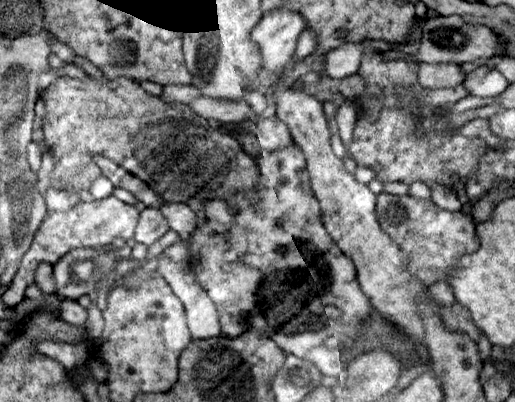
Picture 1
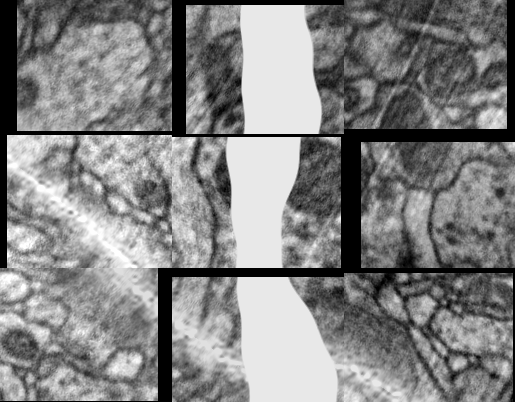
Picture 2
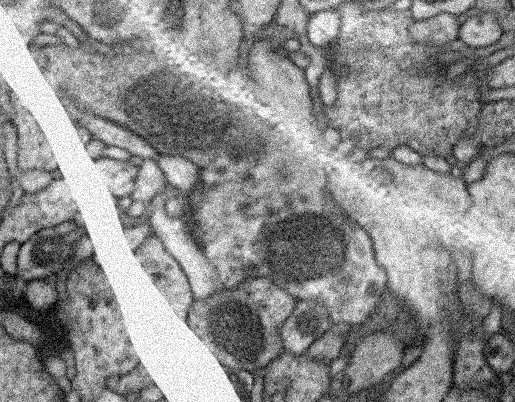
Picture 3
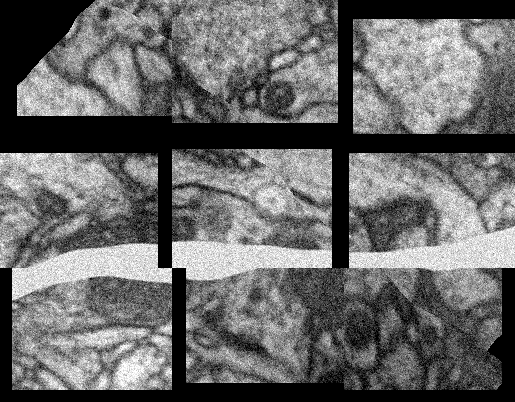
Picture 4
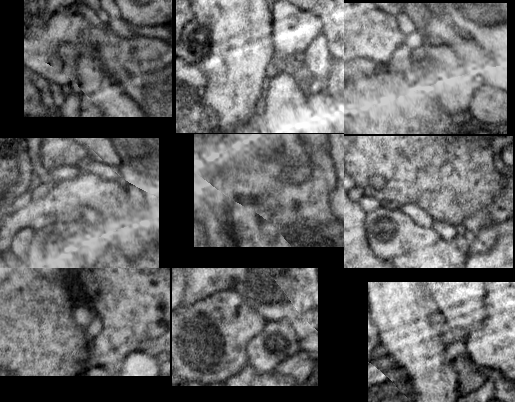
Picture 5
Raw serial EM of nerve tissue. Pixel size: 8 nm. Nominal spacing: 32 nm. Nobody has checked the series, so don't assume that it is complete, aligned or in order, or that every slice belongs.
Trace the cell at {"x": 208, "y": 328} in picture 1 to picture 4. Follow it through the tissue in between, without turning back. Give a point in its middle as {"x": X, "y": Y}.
{"x": 240, "y": 358}

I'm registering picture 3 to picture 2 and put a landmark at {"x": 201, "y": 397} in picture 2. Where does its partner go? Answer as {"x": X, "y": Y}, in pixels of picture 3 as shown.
{"x": 253, "y": 38}

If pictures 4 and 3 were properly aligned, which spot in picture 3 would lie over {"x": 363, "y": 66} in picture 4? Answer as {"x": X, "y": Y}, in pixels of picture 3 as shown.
{"x": 470, "y": 190}

